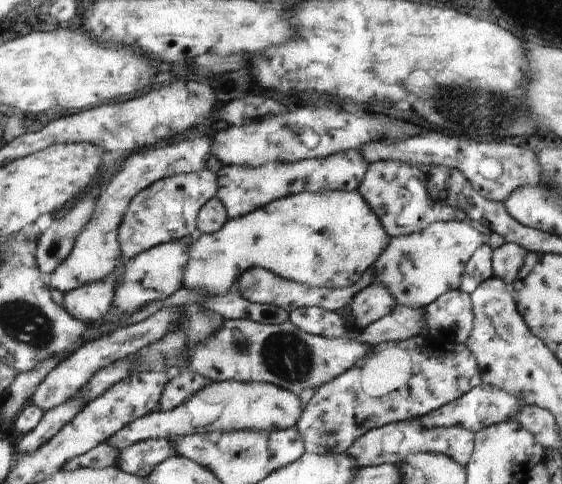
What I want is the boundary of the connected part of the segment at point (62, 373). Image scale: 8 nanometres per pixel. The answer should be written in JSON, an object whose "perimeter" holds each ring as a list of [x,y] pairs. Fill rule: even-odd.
{"perimeter":[[[161,307],[158,313],[140,323],[123,324],[101,338],[93,339],[75,351],[69,358],[55,367],[44,383],[39,387],[33,402],[45,412],[53,410],[71,401],[81,389],[90,383],[91,378],[101,369],[129,357],[137,356],[143,349],[158,343],[167,333],[171,332],[171,307]]]}

